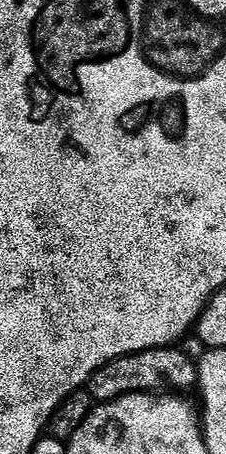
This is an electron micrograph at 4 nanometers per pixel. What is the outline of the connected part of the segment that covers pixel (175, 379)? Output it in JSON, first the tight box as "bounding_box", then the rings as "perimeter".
{"bounding_box":[87,346,198,402],"perimeter":[[[170,346],[168,348],[152,348],[151,350],[143,350],[142,352],[136,352],[135,354],[131,354],[130,356],[124,356],[123,358],[119,358],[118,360],[110,360],[109,363],[103,365],[102,368],[99,369],[95,375],[89,378],[89,382],[87,385],[87,391],[93,395],[94,401],[97,402],[108,402],[110,400],[118,400],[120,396],[132,396],[134,392],[147,392],[150,394],[185,394],[188,388],[191,390],[197,388],[197,366],[198,361],[196,359],[192,360],[191,357],[188,356],[187,353],[184,352],[184,347],[181,346]]]}

